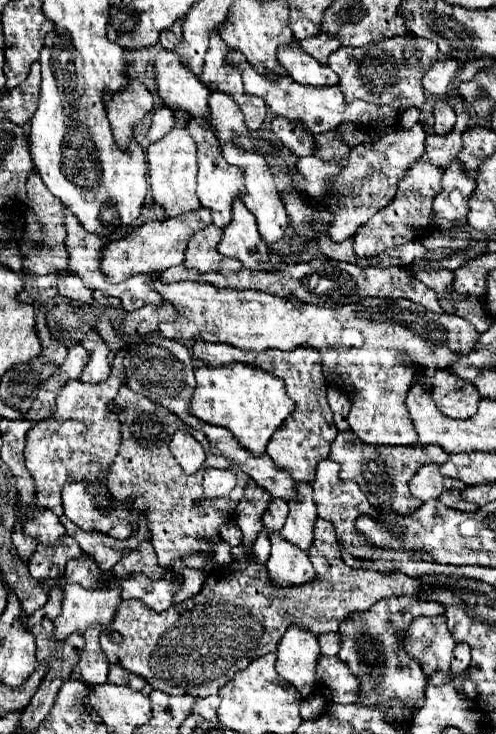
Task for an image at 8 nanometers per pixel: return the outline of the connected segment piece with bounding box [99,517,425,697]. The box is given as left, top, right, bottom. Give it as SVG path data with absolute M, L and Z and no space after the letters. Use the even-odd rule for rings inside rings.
M321 517L315 521L315 541L309 547L309 557L335 557L333 563L331 559L327 561L327 577L315 577L315 581L307 585L271 585L271 581L267 581L267 567L249 555L213 569L195 597L163 613L147 609L143 601L137 599L123 601L115 621L105 627L105 631L121 633L123 641L115 645L107 637L101 637L99 643L109 663L143 677L157 691L209 697L217 695L217 691L255 657L275 651L285 629L295 621L315 635L323 635L337 631L351 613L367 611L381 599L395 595L417 597L425 591L421 577L411 577L401 571L371 573L369 569L347 569L339 553L335 529Z

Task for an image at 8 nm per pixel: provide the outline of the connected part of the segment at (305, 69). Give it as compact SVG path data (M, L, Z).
M299 43L281 45L277 59L279 59L279 65L293 77L293 81L301 85L325 87L325 85L337 85L339 81L337 73L333 73L327 65L319 63L309 53L305 53L299 47Z

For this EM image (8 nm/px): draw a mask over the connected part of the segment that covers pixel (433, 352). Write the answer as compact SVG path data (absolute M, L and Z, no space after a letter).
M177 281L171 285L159 285L159 293L177 309L177 317L159 325L159 333L168 339L205 339L213 343L231 343L241 347L243 351L261 353L265 349L283 349L291 351L299 345L315 347L323 355L323 367L331 371L323 371L329 385L343 391L353 407L349 411L349 427L363 441L371 445L413 445L417 443L417 433L413 431L413 423L405 405L405 395L413 383L413 373L407 369L409 363L423 365L427 369L427 385L431 387L431 377L435 369L447 369L453 359L465 355L475 347L479 333L475 327L455 315L447 313L431 313L413 301L395 299L383 301L383 297L367 297L365 301L357 301L351 305L327 309L319 305L303 305L293 307L291 301L259 293L253 289L215 289L215 285L197 283L197 281Z

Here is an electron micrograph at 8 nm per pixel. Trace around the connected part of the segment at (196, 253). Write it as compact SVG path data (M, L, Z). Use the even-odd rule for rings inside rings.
M209 225L207 229L201 229L199 233L195 233L195 237L191 237L191 241L187 243L185 249L185 263L189 265L189 269L197 269L201 273L211 272L211 269L231 269L239 271L243 265L237 259L229 259L223 257L217 251L217 243L221 239L221 229Z

